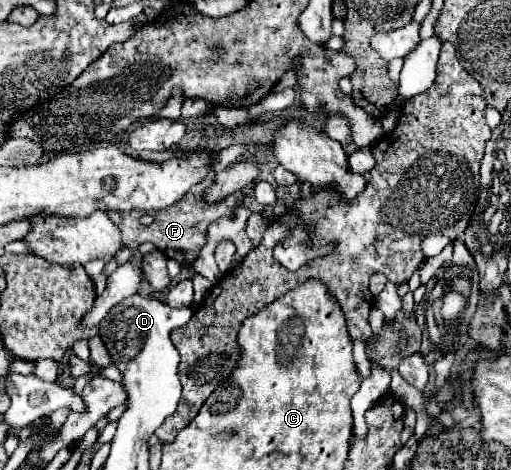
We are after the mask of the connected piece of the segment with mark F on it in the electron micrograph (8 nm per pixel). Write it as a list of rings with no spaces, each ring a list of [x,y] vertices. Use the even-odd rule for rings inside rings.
[[[208,172],[208,176],[202,180],[202,184],[196,184],[196,188],[192,188],[192,192],[186,192],[184,200],[178,200],[176,204],[172,204],[172,208],[164,208],[164,212],[152,212],[154,222],[150,226],[142,226],[136,220],[136,212],[122,212],[120,232],[122,232],[124,244],[128,248],[130,246],[138,248],[142,242],[152,242],[168,258],[174,258],[180,264],[192,264],[198,258],[202,246],[206,244],[208,224],[212,224],[220,216],[232,214],[234,206],[242,202],[242,192],[234,192],[232,196],[226,196],[224,200],[220,200],[220,204],[204,204],[204,188],[212,186],[212,178],[214,178],[214,172]]]

